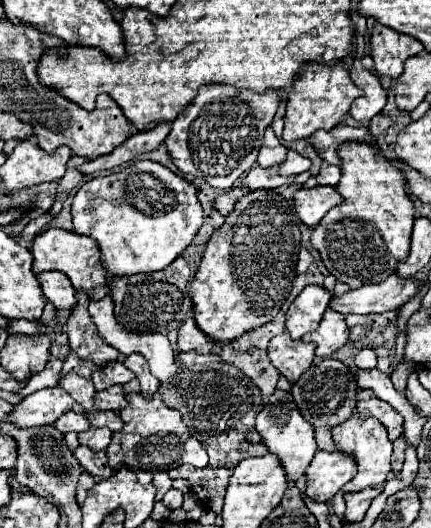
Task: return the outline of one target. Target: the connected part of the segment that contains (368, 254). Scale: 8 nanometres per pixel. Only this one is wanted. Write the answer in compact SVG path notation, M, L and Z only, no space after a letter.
M346 144L338 150L338 156L342 160L342 178L336 188L344 204L330 210L314 228L312 246L320 252L328 272L354 290L386 280L396 272L398 262L410 254L414 204L406 194L404 174L370 144Z

